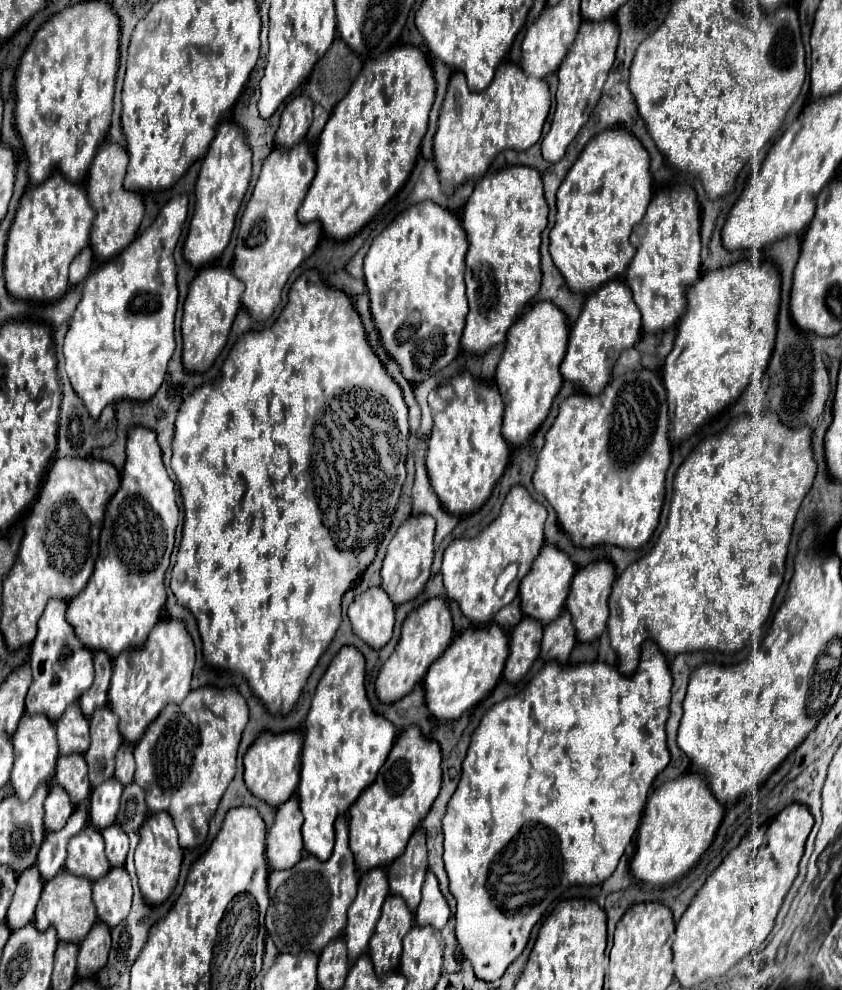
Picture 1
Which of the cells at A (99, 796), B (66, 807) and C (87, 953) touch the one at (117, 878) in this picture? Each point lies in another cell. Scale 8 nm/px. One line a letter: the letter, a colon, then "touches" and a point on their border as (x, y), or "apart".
A: apart
B: apart
C: touches (105, 923)

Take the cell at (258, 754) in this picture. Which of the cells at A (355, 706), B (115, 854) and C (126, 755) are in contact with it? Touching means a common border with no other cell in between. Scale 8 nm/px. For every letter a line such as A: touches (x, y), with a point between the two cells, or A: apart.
A: touches (299, 762)
B: apart
C: apart

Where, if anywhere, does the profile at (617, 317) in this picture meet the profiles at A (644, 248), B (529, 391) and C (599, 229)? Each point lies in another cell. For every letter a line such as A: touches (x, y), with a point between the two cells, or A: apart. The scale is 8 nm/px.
A: touches (634, 302)
B: touches (564, 354)
C: touches (604, 283)

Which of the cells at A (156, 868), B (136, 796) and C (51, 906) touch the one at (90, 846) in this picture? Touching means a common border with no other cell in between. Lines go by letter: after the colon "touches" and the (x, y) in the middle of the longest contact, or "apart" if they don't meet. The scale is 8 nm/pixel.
A: apart
B: apart
C: touches (78, 875)

